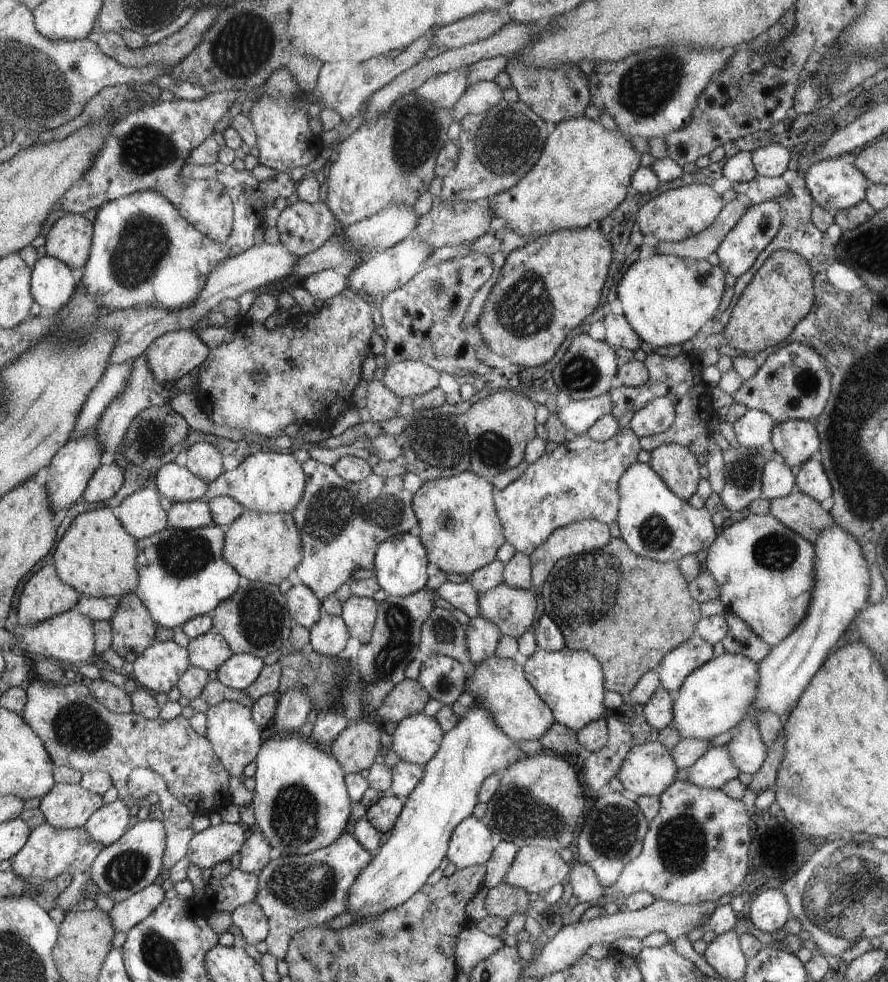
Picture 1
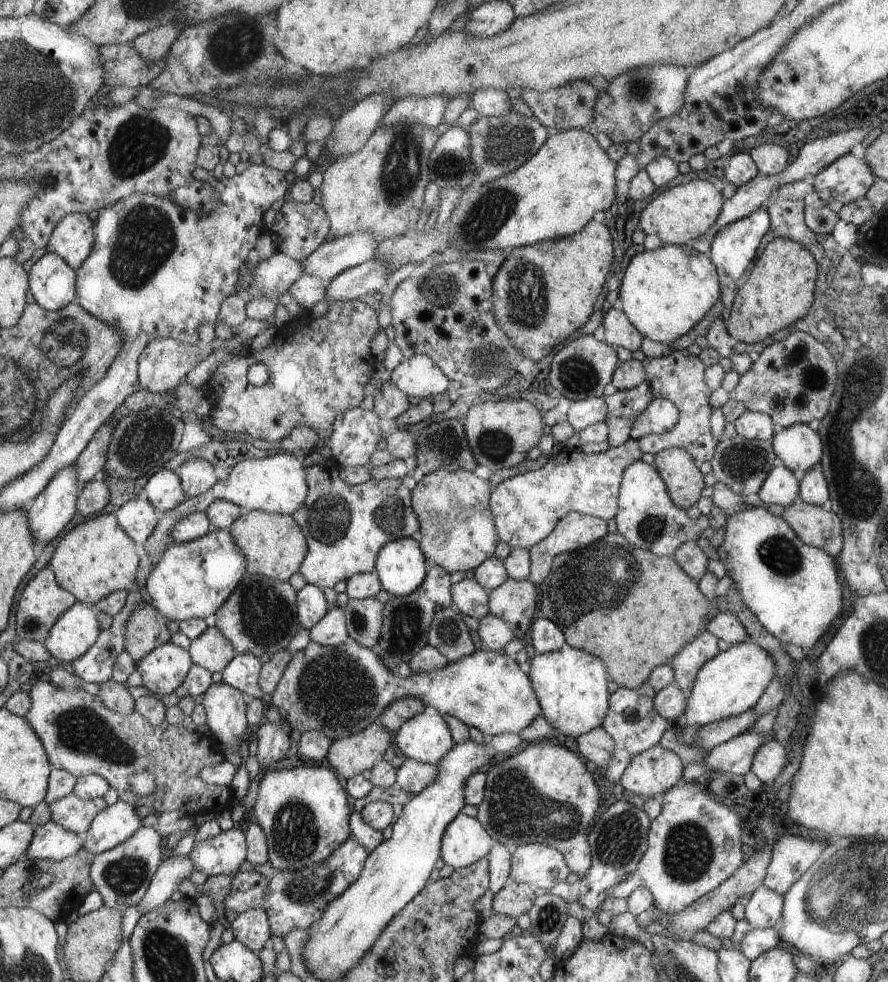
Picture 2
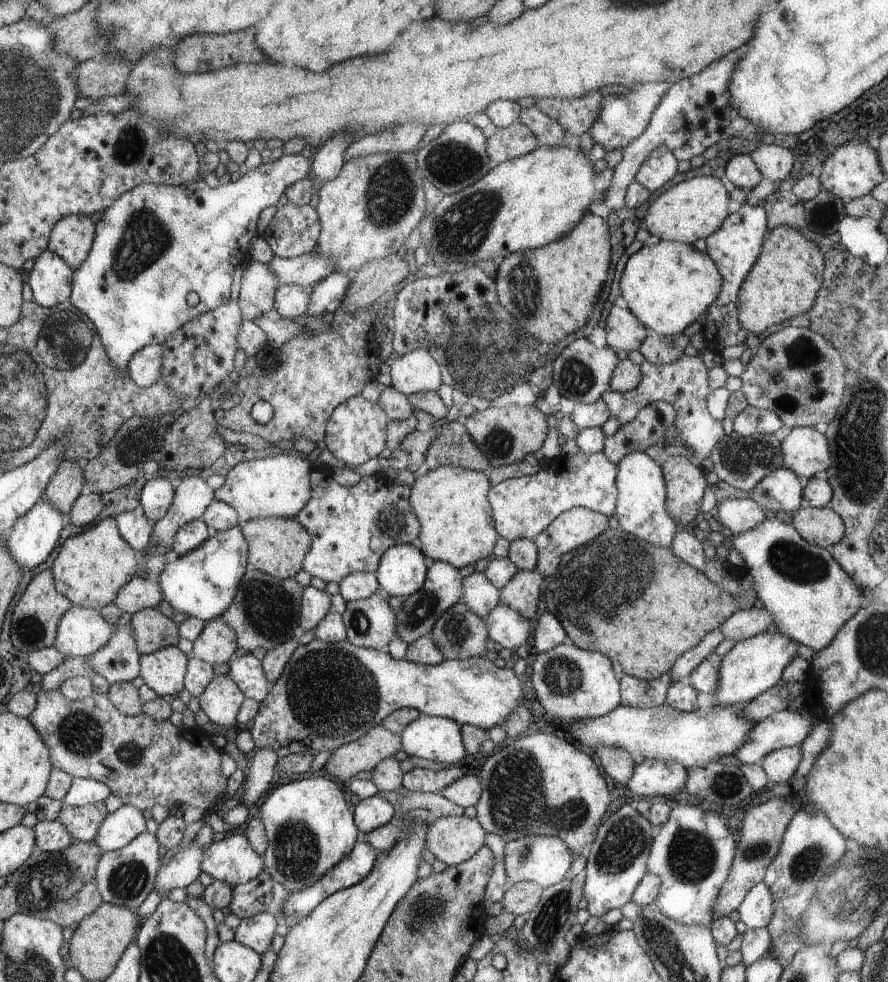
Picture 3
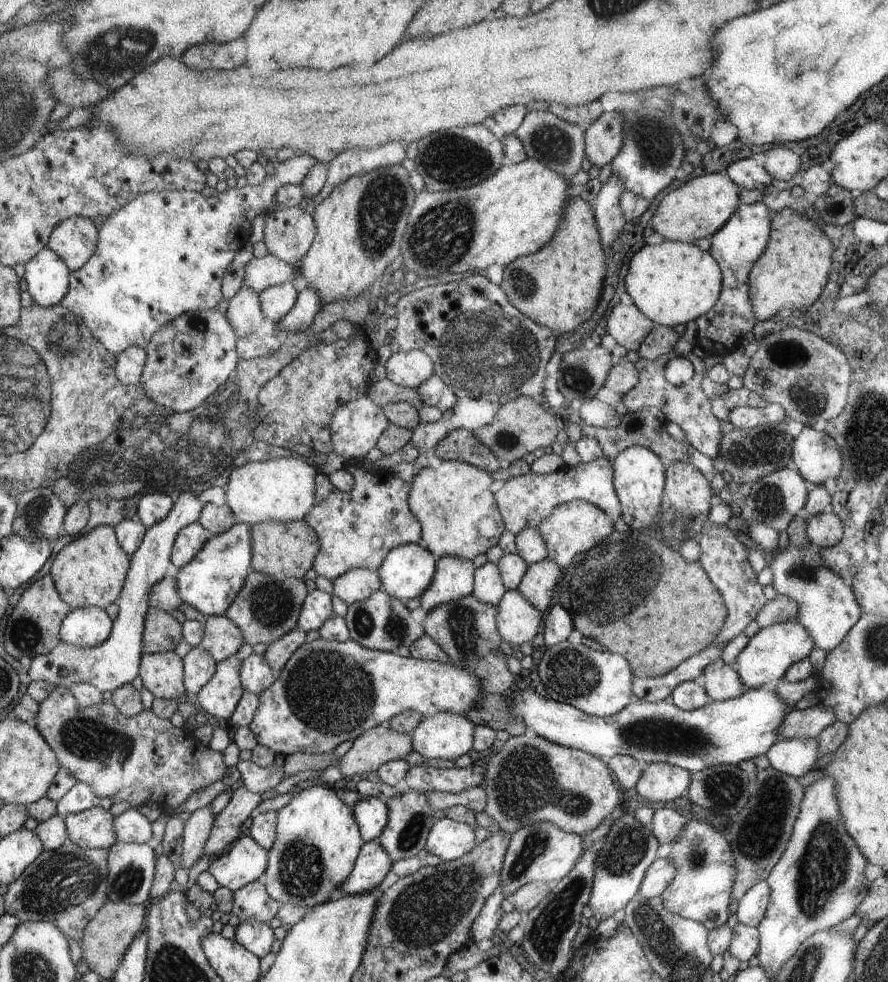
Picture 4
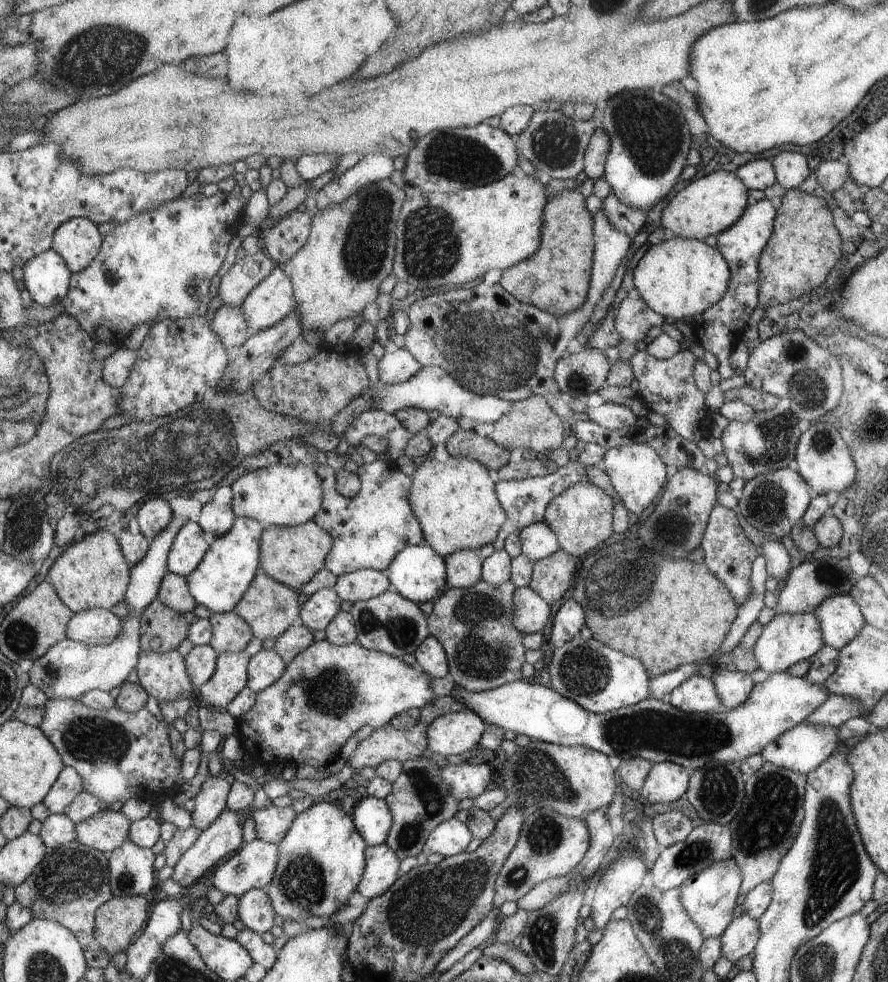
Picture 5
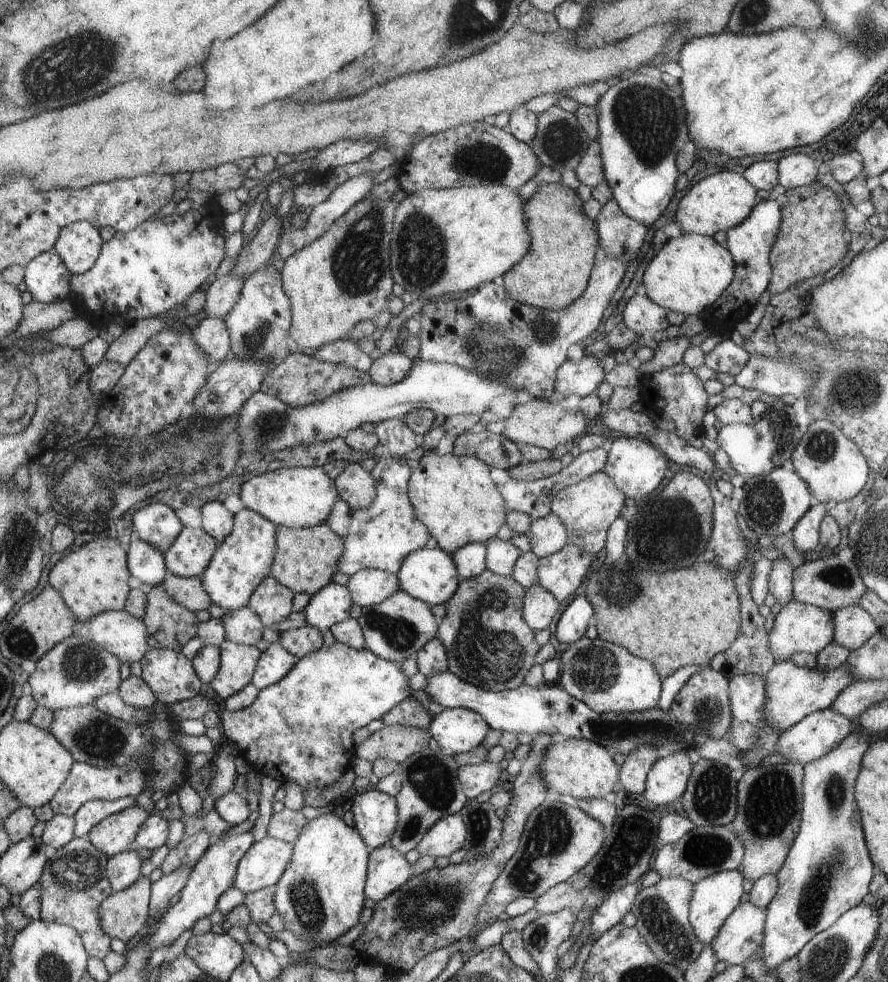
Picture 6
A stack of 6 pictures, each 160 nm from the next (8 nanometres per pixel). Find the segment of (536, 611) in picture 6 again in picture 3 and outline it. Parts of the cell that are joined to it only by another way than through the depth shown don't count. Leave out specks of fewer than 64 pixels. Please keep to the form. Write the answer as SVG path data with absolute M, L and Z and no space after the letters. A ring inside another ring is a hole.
M506 603L495 606L485 618L489 638L497 643L498 647L521 648L527 647L530 638L531 620L521 615Z

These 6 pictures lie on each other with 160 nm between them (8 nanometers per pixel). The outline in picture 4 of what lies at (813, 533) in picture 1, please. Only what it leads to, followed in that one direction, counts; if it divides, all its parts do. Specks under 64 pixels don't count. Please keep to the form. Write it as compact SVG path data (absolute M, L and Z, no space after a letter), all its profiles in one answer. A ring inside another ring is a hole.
M833 511L817 514L807 520L807 535L818 548L836 546L843 537L842 520Z

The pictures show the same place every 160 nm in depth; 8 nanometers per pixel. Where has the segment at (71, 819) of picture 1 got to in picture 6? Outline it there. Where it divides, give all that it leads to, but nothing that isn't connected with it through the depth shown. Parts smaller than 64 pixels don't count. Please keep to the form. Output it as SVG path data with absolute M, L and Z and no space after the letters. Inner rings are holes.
M134 805L112 817L105 818L86 836L99 851L114 857L132 849L141 830L141 826L148 820L148 812L142 807Z

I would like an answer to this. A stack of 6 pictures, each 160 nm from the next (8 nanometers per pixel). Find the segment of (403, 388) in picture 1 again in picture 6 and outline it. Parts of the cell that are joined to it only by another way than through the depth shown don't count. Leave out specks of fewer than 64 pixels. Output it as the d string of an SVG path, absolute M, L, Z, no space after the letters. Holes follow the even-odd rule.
M398 348L385 352L381 358L373 360L368 374L373 377L373 383L382 386L390 386L404 380L413 361L406 357Z

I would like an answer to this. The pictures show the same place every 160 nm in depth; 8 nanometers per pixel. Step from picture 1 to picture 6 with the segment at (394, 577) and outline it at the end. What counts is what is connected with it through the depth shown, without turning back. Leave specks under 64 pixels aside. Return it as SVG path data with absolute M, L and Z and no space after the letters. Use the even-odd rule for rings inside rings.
M422 547L416 552L410 553L402 561L401 569L397 572L397 575L401 582L402 591L406 591L414 598L422 599L432 606L450 601L454 593L457 592L462 579L453 555L440 547L435 549Z

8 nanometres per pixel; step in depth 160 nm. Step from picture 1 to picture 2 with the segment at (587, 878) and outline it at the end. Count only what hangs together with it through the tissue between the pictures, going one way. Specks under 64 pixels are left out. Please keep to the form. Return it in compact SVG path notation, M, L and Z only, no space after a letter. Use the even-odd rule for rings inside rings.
M550 739L523 745L523 749L487 771L484 798L479 802L476 818L485 826L494 842L502 843L509 851L519 844L540 843L561 851L569 865L569 870L582 878L592 864L592 846L588 844L588 824L596 818L598 808L602 806L600 788L596 786L594 776L586 768L584 760L564 745L554 744Z

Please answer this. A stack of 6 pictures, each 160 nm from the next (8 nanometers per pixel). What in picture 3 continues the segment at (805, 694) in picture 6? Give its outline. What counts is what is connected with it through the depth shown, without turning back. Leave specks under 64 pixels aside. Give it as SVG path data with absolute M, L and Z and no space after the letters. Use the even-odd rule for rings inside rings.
M666 702L646 708L622 705L601 717L576 721L564 731L569 732L569 737L574 741L586 744L592 750L618 747L629 751L638 763L647 759L675 762L689 771L716 763L722 756L735 754L746 742L757 722L740 710L742 706L713 705L686 712L675 709Z

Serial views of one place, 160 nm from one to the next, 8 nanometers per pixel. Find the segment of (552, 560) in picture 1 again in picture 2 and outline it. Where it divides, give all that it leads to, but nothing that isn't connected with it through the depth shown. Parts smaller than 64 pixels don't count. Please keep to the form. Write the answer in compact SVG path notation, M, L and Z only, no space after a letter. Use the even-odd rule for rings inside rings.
M569 512L548 537L529 548L530 582L539 585L549 576L553 558L581 549L606 536L606 521L594 515Z

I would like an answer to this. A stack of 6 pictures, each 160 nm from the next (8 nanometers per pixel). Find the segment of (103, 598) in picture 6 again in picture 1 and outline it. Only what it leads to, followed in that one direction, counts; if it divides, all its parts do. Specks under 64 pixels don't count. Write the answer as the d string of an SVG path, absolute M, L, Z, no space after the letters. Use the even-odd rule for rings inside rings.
M106 506L76 516L52 554L58 578L67 586L81 591L83 596L95 598L135 593L140 573L136 572L136 556L140 556L136 538L126 532L114 510Z

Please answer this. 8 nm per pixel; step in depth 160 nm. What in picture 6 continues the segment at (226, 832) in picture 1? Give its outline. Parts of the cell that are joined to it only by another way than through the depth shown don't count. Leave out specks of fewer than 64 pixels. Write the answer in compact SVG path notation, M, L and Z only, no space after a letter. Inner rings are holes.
M274 837L254 843L239 863L235 886L252 893L281 880L293 856L293 844Z

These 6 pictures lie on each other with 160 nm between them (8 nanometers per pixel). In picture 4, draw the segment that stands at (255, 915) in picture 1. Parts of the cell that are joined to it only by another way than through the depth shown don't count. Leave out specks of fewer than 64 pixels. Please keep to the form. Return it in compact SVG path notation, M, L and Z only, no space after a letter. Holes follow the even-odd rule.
M248 919L241 921L235 928L235 941L247 947L258 958L264 958L271 952L274 940L274 931L269 923L259 923Z

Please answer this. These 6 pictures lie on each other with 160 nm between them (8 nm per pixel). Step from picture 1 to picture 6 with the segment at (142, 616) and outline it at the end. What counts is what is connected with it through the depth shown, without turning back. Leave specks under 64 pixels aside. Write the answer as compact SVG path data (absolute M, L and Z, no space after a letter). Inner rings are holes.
M162 586L147 590L144 622L150 634L150 646L154 649L180 648L199 632L198 618L172 598Z

